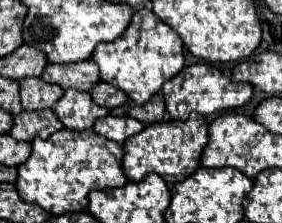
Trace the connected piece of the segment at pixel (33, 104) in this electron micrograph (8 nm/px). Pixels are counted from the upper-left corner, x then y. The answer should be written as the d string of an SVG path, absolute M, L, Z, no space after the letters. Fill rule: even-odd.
M25 78L21 86L21 104L23 110L41 110L53 108L53 104L63 96L63 90L55 84L47 84L41 78Z

